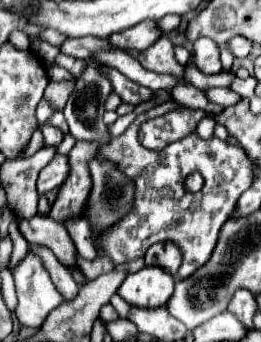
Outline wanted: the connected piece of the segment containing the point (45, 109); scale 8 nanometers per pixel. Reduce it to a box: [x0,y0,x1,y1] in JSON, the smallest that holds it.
[36,100,56,126]

